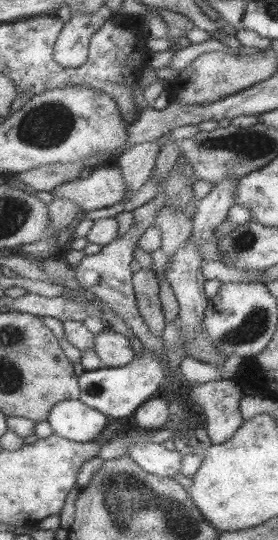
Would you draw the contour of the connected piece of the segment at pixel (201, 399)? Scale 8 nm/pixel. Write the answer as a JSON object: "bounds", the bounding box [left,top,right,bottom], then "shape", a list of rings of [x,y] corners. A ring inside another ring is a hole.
{"bounds":[187,379,244,444],"shape":[[[233,379],[210,380],[204,384],[189,384],[187,391],[189,398],[203,408],[203,414],[207,419],[206,435],[212,444],[223,444],[228,441],[243,422],[238,406],[240,398],[244,395],[237,382]]]}

